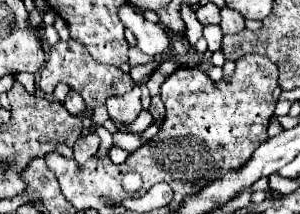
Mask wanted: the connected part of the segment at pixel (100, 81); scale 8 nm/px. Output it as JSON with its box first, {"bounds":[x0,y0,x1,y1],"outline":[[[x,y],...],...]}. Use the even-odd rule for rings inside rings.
{"bounds":[38,40,134,110],"outline":[[[60,40],[58,44],[50,46],[50,56],[44,64],[44,70],[40,74],[38,84],[46,94],[52,94],[58,82],[68,84],[74,92],[78,92],[84,98],[86,108],[90,108],[90,110],[102,106],[110,96],[122,96],[122,94],[126,94],[134,88],[134,82],[132,82],[130,74],[122,72],[116,66],[102,66],[102,64],[94,62],[90,58],[88,50],[80,42],[74,42],[74,40],[68,40],[68,42]]]}

